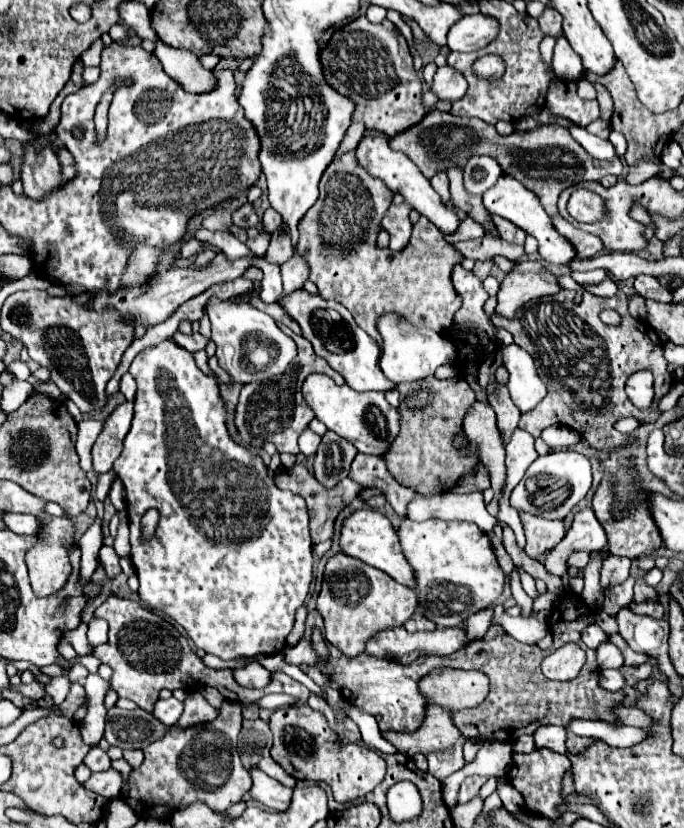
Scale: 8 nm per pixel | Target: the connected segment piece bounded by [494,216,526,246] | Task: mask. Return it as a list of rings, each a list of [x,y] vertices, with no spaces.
[[[494,216],[494,224],[496,224],[496,230],[498,230],[498,234],[500,234],[502,240],[506,240],[510,244],[524,246],[524,238],[526,238],[526,232],[524,230],[520,230],[512,222],[508,222],[504,218],[498,218],[498,216]]]

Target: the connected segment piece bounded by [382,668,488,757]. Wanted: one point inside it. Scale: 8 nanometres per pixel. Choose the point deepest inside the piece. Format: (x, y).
(448, 689)

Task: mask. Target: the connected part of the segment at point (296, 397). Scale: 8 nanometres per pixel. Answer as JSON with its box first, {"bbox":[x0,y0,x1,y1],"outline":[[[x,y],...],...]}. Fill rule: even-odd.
{"bbox":[234,332,344,454],"outline":[[[290,332],[290,336],[296,340],[298,356],[286,368],[286,372],[282,376],[274,376],[264,382],[250,382],[240,392],[240,402],[236,406],[234,422],[236,422],[242,442],[250,450],[260,450],[260,448],[264,448],[266,442],[272,442],[280,454],[282,452],[298,454],[298,436],[308,428],[310,420],[314,418],[312,410],[306,406],[306,402],[302,400],[302,394],[300,394],[300,386],[302,386],[304,378],[310,372],[320,372],[320,374],[328,374],[336,384],[344,384],[344,378],[336,370],[332,370],[324,358],[314,354],[312,344],[306,338],[302,338],[294,332]]]}

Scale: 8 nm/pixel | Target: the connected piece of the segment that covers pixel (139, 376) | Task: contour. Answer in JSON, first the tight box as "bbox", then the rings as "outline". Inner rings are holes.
{"bbox":[114,340,312,660],"outline":[[[164,340],[154,348],[142,350],[132,366],[130,374],[134,376],[138,390],[134,398],[134,420],[132,428],[124,438],[124,450],[120,458],[114,462],[114,472],[120,476],[126,488],[126,510],[128,510],[128,522],[130,522],[130,544],[132,544],[132,554],[130,560],[136,568],[136,576],[140,580],[138,596],[140,600],[156,608],[170,618],[174,618],[186,634],[192,638],[196,648],[214,654],[222,660],[238,658],[238,656],[254,656],[254,654],[274,654],[284,648],[286,636],[290,634],[294,626],[294,612],[300,608],[306,600],[308,586],[312,582],[312,542],[310,542],[310,530],[308,530],[308,512],[306,512],[306,502],[292,492],[276,488],[274,480],[268,476],[266,466],[258,454],[250,454],[246,448],[238,446],[232,442],[226,430],[226,412],[224,412],[224,402],[218,392],[218,380],[212,376],[206,376],[194,362],[194,354],[186,352],[182,346],[174,344],[174,340]],[[148,508],[158,508],[160,510],[160,522],[156,528],[154,538],[148,542],[140,542],[140,518]]]}

